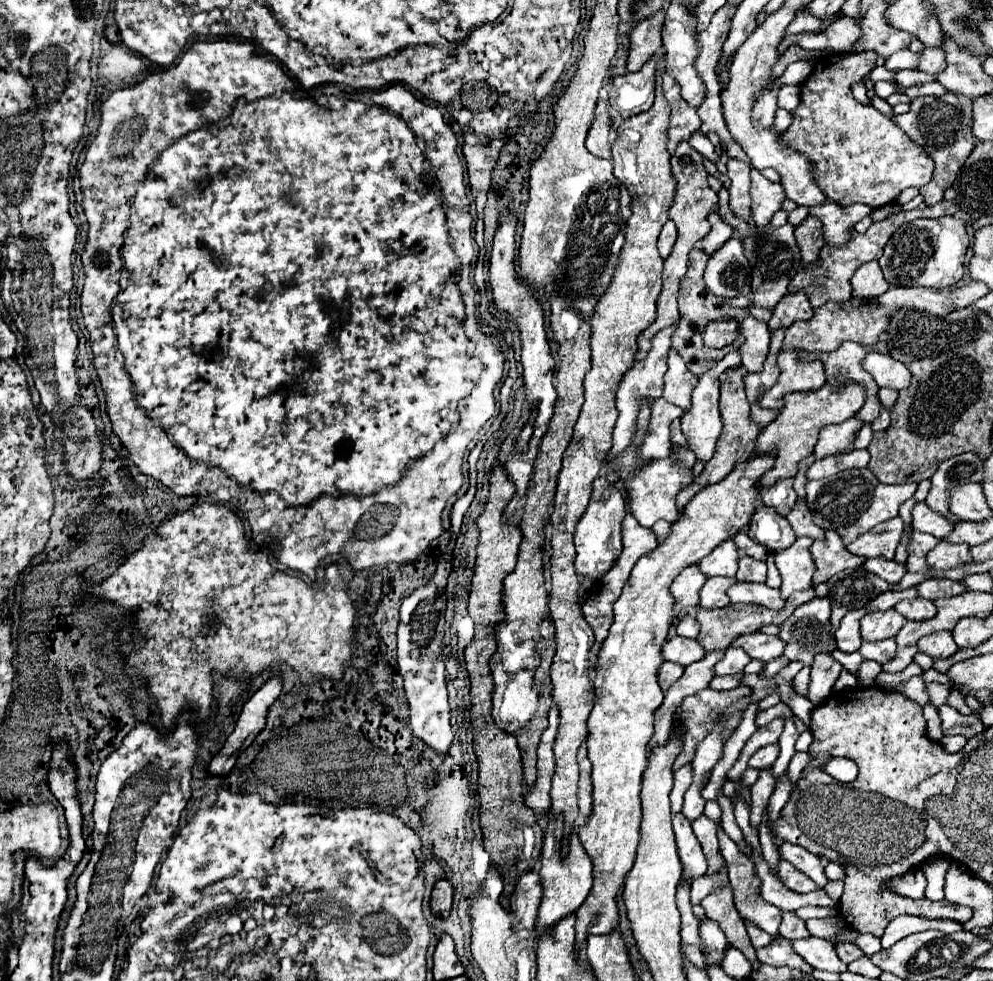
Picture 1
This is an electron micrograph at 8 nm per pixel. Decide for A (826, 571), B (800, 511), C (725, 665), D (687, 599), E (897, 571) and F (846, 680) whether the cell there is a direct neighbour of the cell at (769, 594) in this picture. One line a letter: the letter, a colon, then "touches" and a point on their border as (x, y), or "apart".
A: apart
B: apart
C: apart
D: apart
E: apart
F: apart

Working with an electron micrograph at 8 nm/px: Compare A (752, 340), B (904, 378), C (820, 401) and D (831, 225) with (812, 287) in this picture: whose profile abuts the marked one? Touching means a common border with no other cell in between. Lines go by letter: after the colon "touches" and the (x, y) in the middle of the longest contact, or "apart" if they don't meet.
A: apart
B: apart
C: apart
D: touches (843, 244)

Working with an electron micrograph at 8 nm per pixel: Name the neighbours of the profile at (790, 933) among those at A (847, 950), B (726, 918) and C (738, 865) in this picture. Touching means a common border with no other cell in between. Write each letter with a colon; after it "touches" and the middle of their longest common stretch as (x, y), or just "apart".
A: apart
B: apart
C: touches (780, 923)

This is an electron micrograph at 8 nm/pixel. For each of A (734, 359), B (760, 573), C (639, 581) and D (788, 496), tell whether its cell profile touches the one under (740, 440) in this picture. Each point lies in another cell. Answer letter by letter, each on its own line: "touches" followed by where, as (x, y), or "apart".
A: touches (719, 413)
B: apart
C: touches (714, 483)
D: apart

